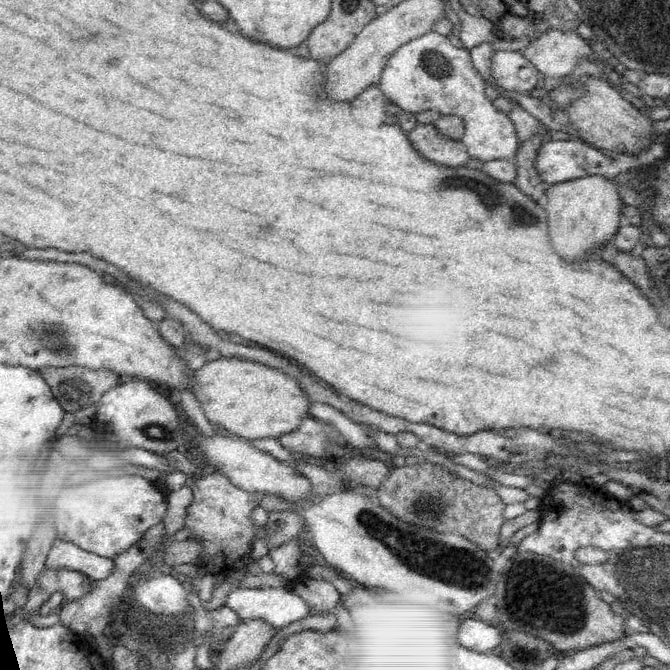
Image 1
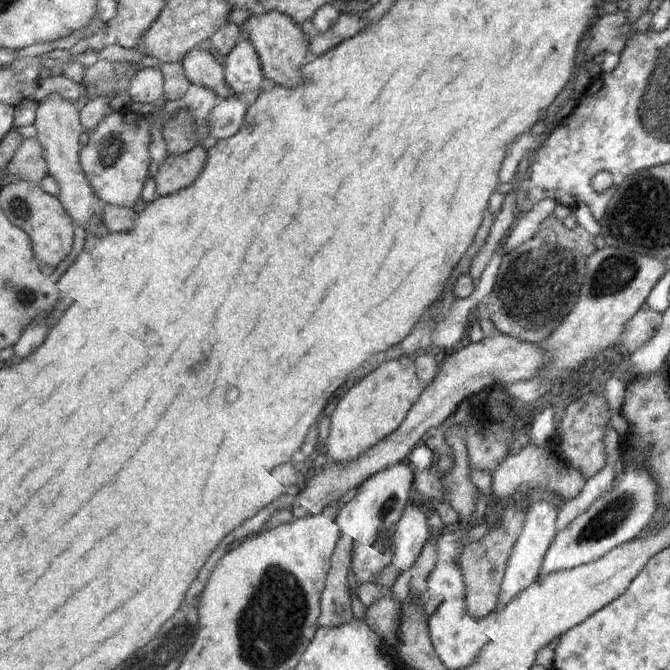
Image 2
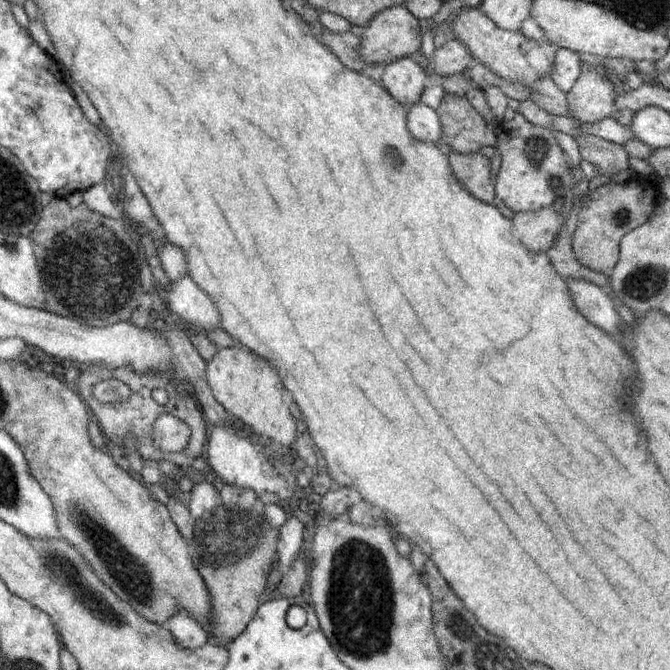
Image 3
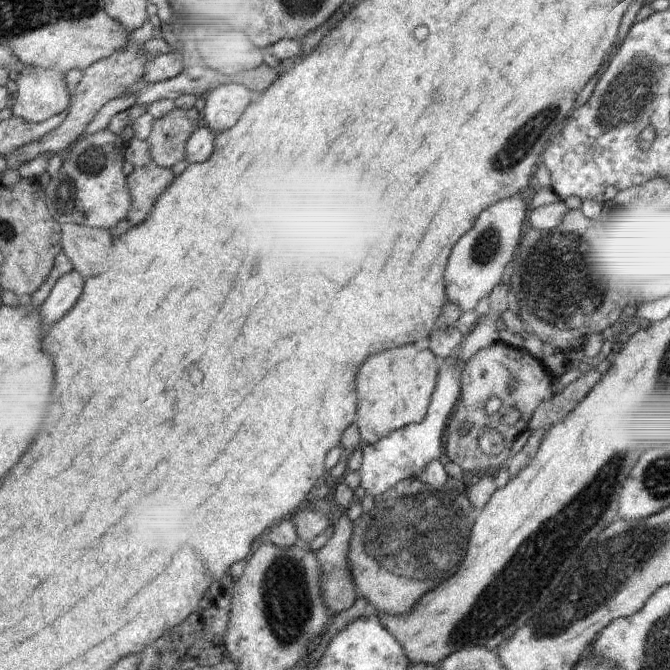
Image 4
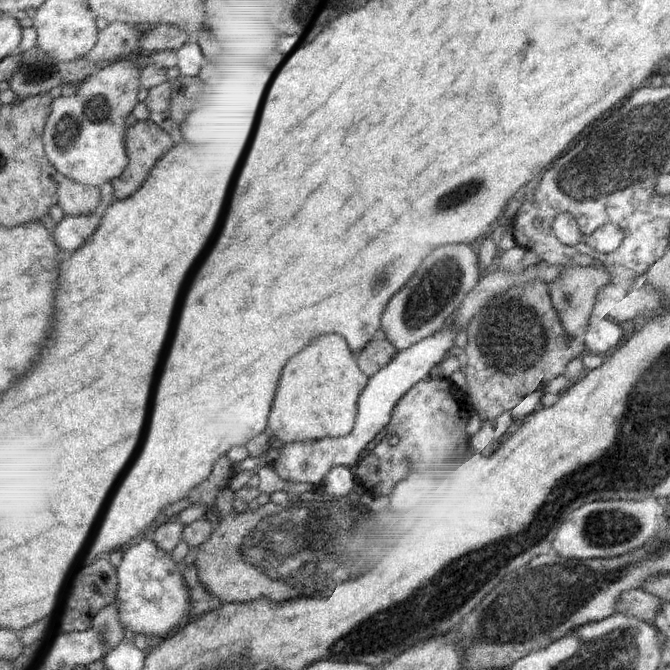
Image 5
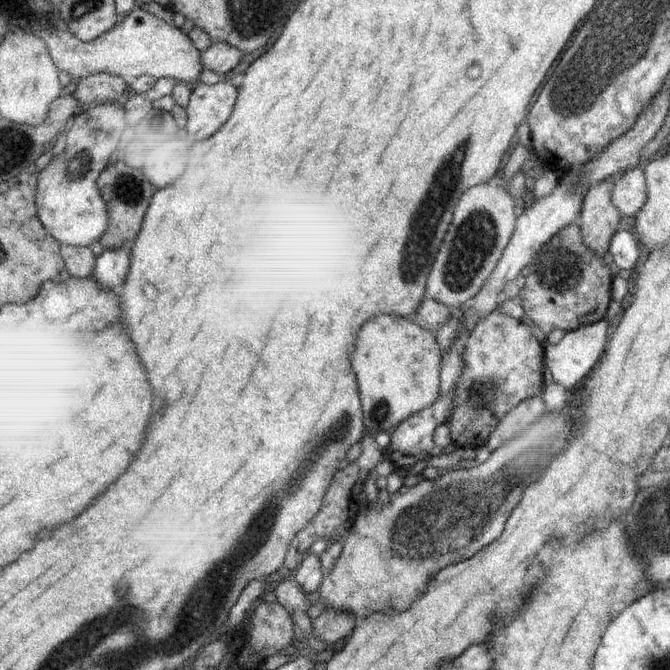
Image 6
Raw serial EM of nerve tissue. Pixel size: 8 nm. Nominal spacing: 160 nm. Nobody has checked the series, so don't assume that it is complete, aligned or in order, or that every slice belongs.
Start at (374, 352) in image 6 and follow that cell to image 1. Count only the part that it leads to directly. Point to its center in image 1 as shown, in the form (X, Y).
(253, 401)

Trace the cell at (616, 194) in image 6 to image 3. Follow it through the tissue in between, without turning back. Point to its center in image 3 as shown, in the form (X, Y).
(8, 260)

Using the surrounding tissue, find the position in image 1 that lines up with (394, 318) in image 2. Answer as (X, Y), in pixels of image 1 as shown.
(364, 386)

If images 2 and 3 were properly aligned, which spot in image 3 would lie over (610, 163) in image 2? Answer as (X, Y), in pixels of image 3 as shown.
(33, 146)

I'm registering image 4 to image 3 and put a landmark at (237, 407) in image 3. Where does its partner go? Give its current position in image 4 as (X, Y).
(407, 414)

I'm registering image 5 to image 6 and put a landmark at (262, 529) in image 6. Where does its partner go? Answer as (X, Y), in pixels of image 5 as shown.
(136, 493)

